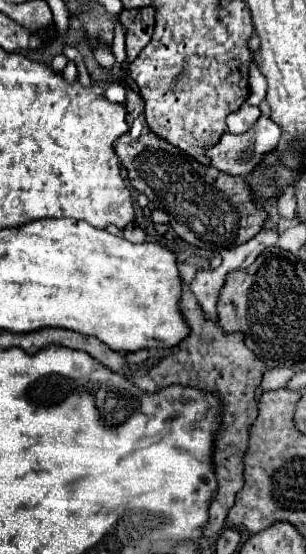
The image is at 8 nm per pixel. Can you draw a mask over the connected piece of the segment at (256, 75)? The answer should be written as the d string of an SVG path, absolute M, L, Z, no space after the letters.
M250 61L250 95L246 101L250 105L258 105L264 97L266 97L266 77L258 71L256 63Z

